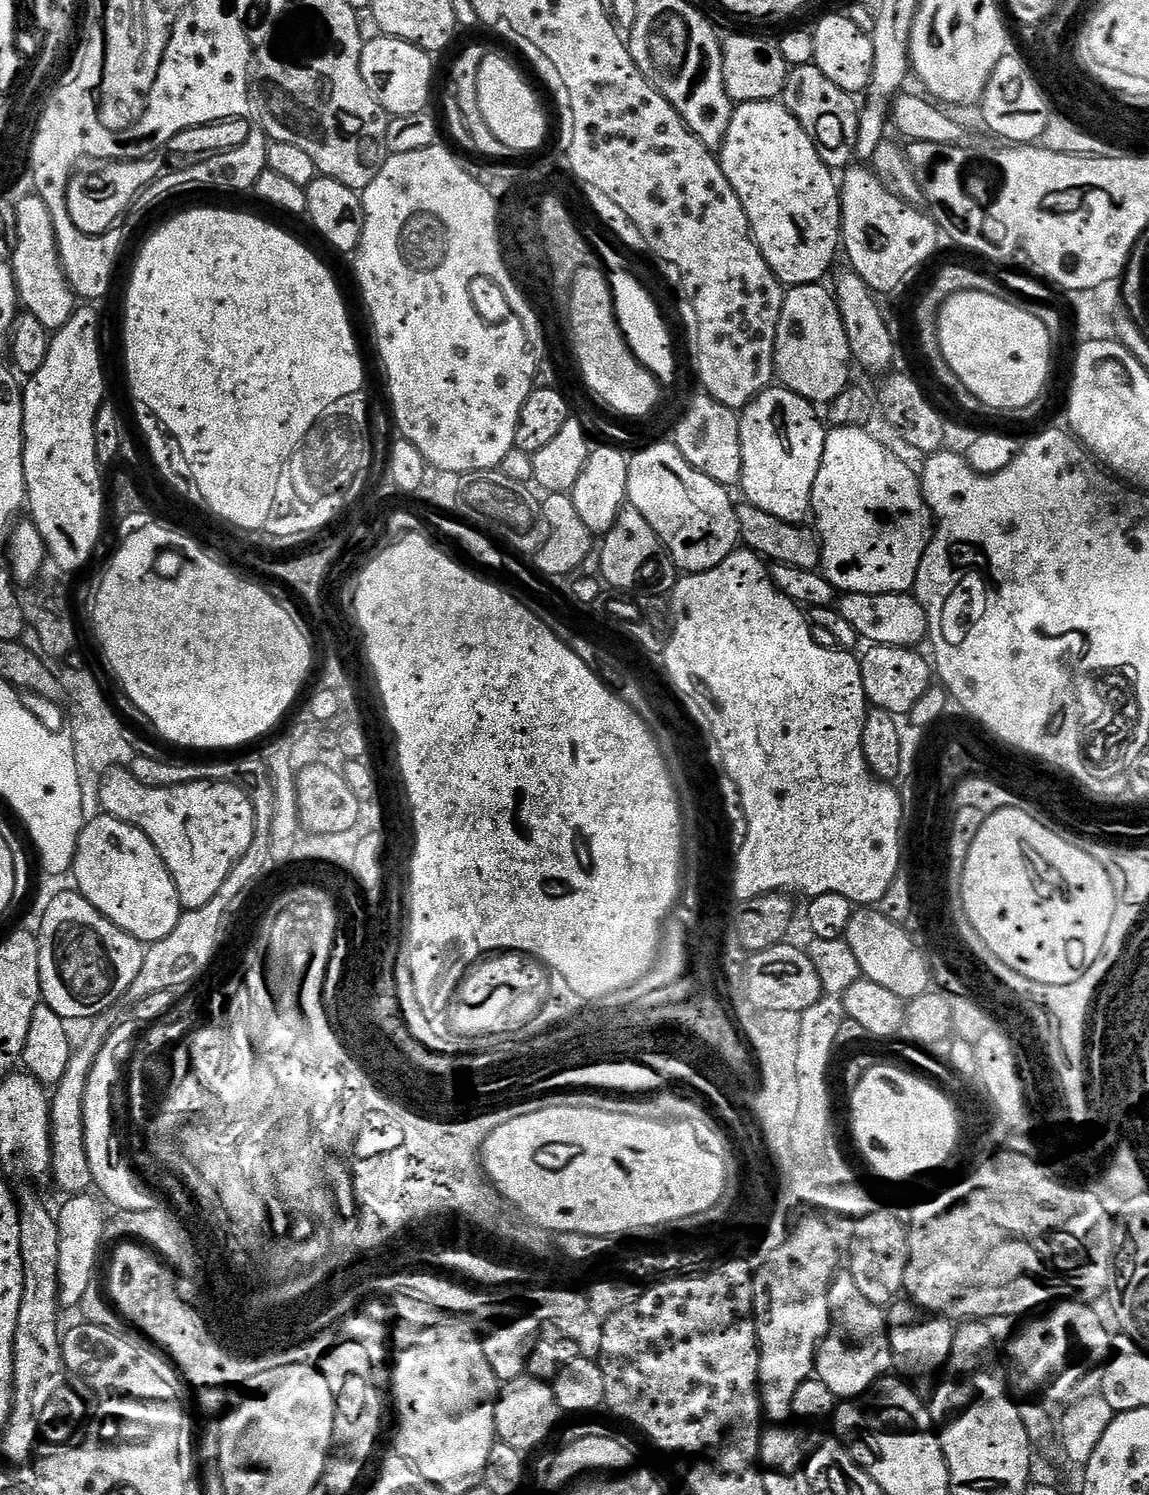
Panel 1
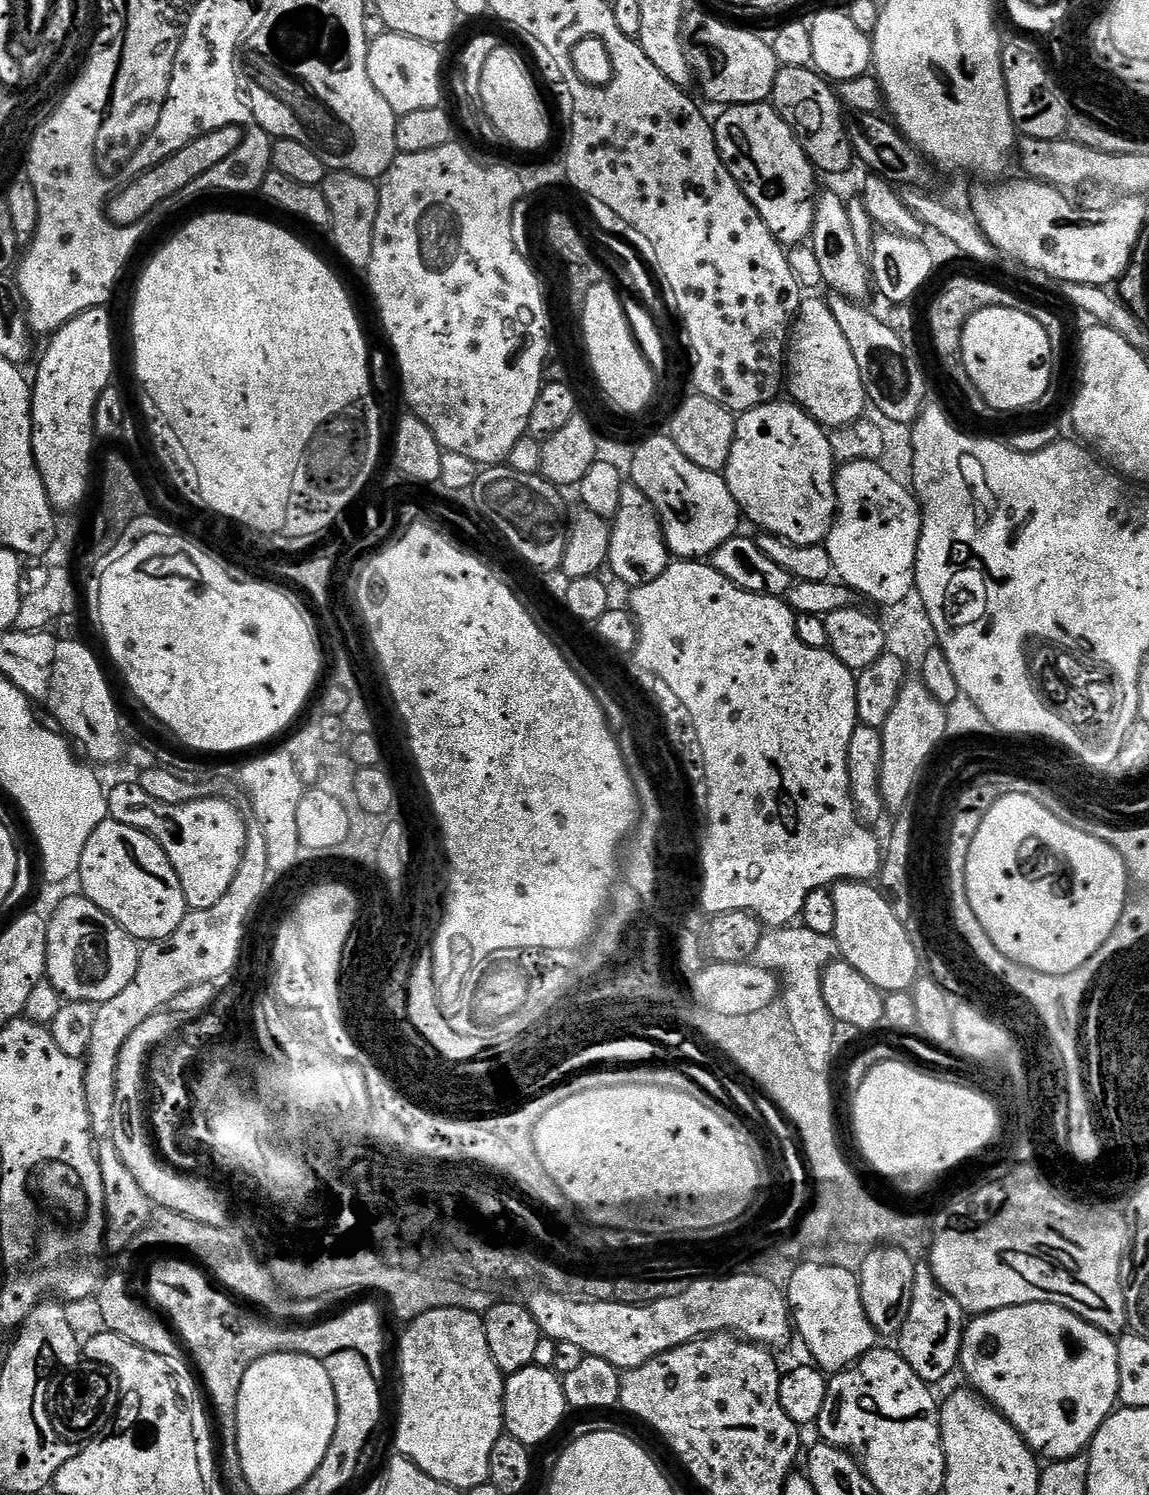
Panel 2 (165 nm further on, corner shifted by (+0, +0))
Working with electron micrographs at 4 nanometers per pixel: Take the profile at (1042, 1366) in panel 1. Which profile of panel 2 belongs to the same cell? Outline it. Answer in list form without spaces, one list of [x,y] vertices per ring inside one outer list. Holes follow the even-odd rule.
[[[1023,1304],[969,1319],[960,1347],[959,1367],[968,1375],[967,1383],[1020,1431],[1033,1452],[1043,1459],[1045,1456],[1048,1462],[1081,1455],[1120,1398],[1116,1340],[1081,1316],[1053,1304]]]

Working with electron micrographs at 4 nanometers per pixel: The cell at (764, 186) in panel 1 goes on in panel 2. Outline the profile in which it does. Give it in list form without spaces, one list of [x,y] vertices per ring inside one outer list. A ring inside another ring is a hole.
[[[771,103],[762,104],[734,104],[723,109],[720,117],[715,117],[714,131],[716,133],[716,145],[720,151],[720,157],[724,161],[726,170],[738,182],[742,194],[750,198],[750,202],[758,210],[762,222],[774,234],[779,244],[791,246],[800,244],[809,239],[812,227],[816,221],[816,179],[818,173],[813,168],[808,156],[804,153],[804,147],[798,142],[798,138],[792,133],[792,128],[783,120]]]

